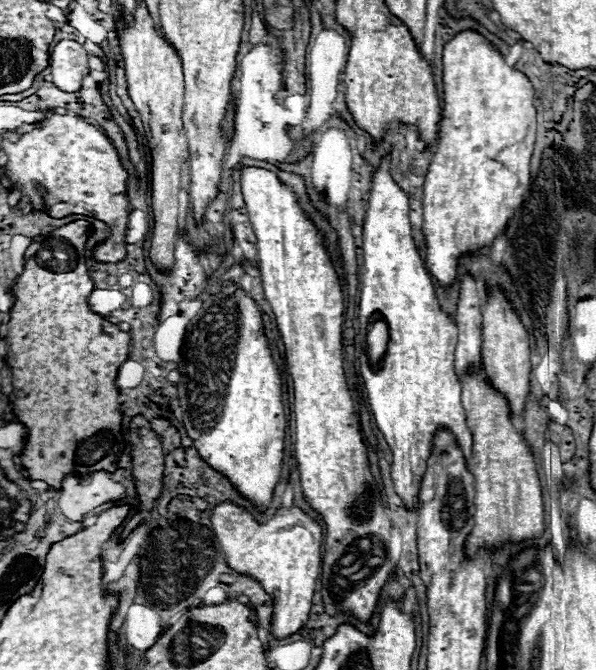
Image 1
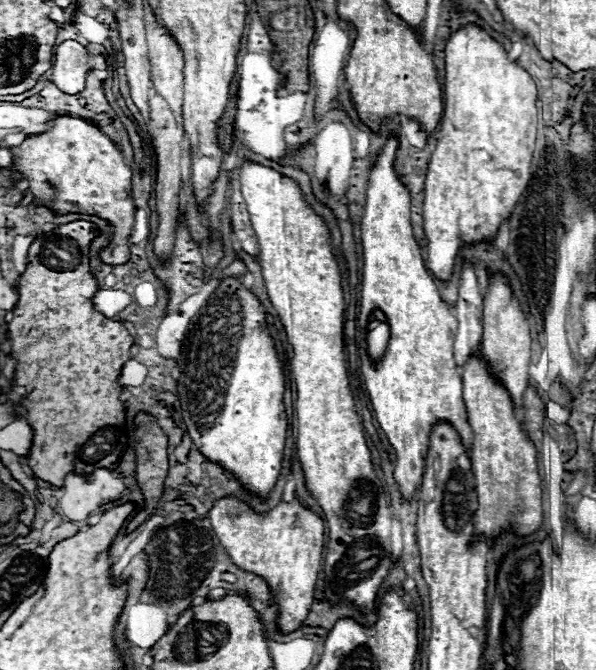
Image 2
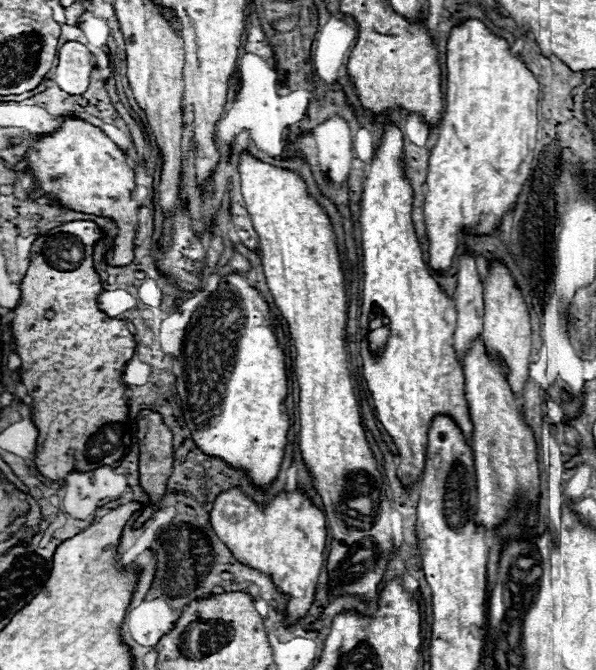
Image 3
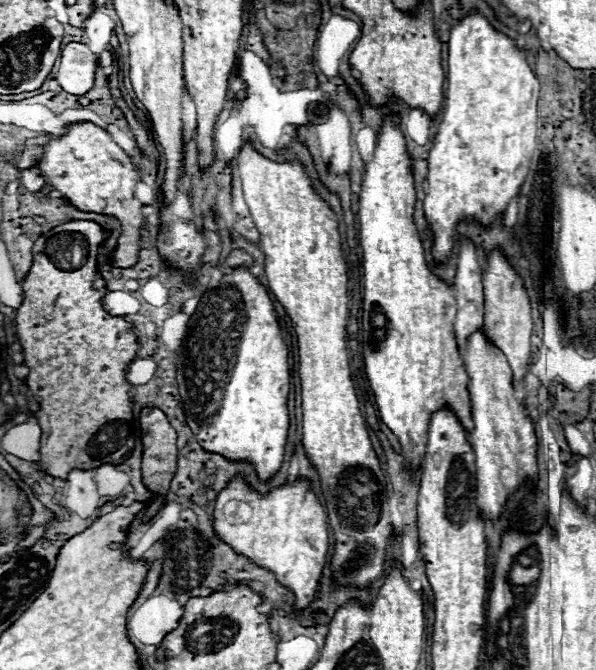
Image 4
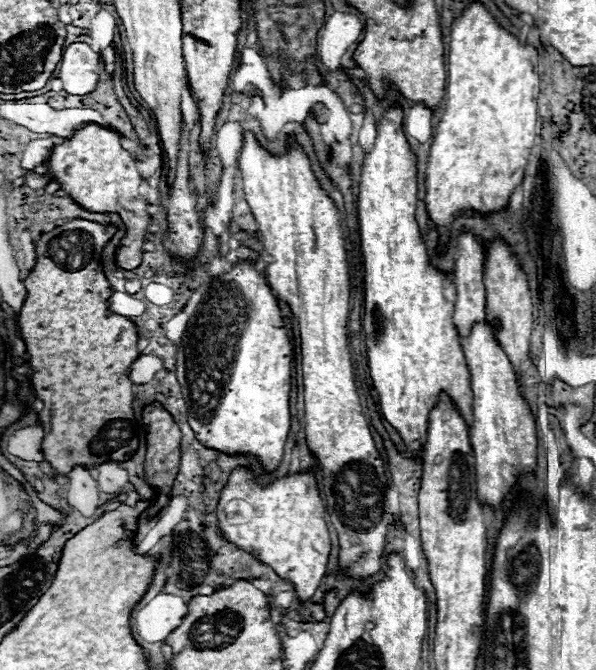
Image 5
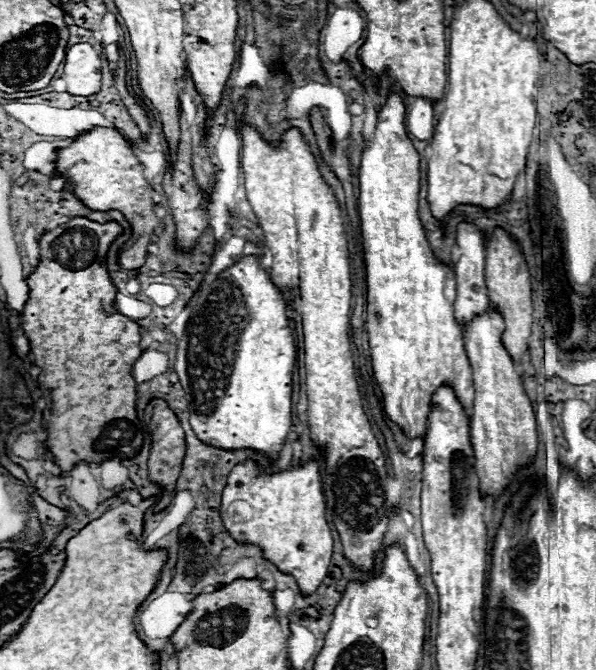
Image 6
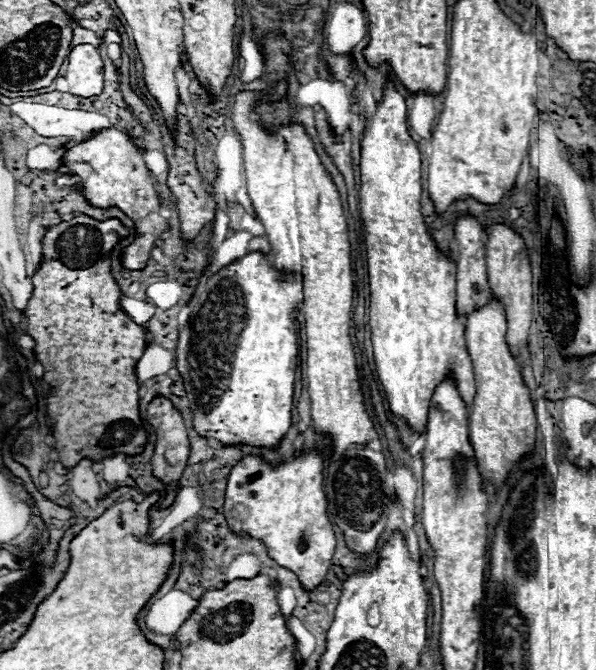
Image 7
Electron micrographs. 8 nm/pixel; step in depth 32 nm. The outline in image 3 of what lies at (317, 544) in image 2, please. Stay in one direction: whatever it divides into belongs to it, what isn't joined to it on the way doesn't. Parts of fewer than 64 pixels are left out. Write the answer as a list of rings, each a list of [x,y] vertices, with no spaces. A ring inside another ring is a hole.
[[[240,488],[228,490],[216,498],[210,522],[220,542],[240,564],[268,574],[272,584],[288,596],[284,610],[288,626],[304,618],[314,602],[326,550],[326,518],[324,512],[310,502],[310,496],[294,490],[290,498],[286,498],[286,492],[280,492],[270,504],[258,506]]]

